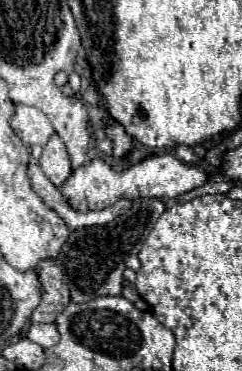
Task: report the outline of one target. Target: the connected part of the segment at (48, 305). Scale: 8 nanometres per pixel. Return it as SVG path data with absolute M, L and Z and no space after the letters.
M53 259L43 261L37 269L41 281L41 303L31 315L33 323L55 323L55 317L69 305L69 287Z

